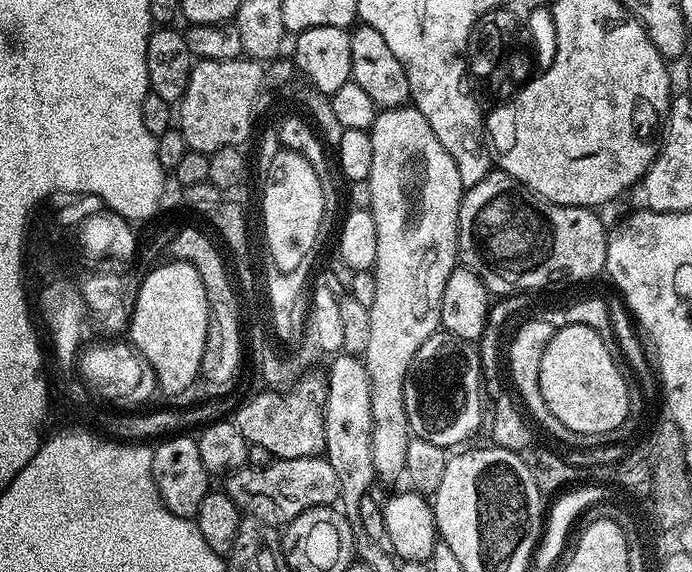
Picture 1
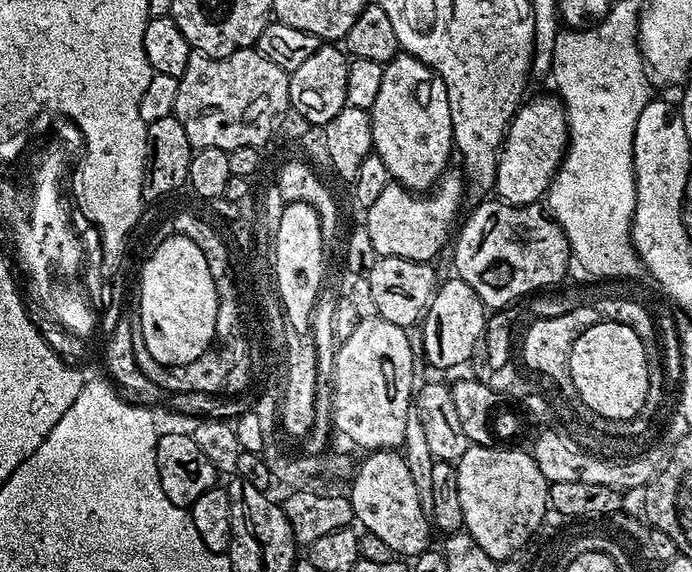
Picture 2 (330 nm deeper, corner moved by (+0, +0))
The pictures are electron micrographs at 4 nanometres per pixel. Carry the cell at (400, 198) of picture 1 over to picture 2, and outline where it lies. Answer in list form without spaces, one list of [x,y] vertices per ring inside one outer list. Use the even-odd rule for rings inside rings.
[[[398,54],[389,64],[384,65],[382,87],[378,90],[378,98],[374,101],[370,115],[374,155],[386,162],[386,170],[390,170],[393,181],[413,194],[427,193],[444,175],[449,167],[448,159],[454,156],[450,102],[446,98],[446,85],[442,78],[438,78],[436,72],[418,58]]]

